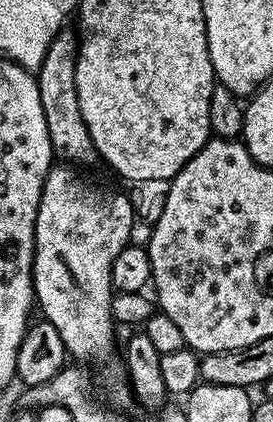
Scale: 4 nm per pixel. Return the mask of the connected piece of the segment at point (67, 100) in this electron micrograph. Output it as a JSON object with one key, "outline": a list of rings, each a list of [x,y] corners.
{"outline":[[[63,30],[52,38],[44,62],[36,70],[40,102],[44,106],[44,122],[48,122],[48,138],[59,161],[83,166],[95,159],[94,143],[88,134],[88,126],[80,114],[80,98],[76,94],[76,62],[78,61],[78,36]]]}

